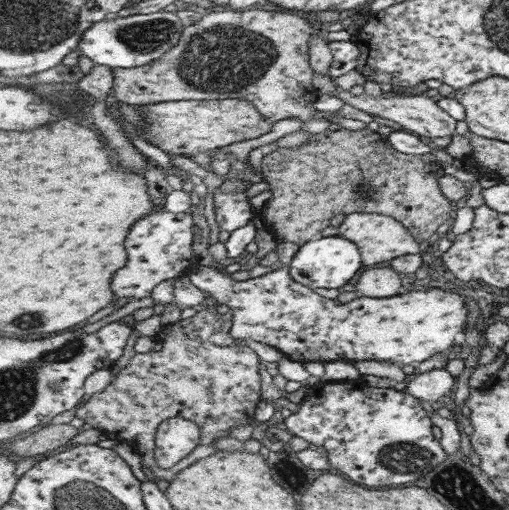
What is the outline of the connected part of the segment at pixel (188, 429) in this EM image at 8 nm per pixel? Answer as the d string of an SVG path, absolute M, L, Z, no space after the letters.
M181 416L165 420L157 432L155 461L157 468L171 469L190 457L200 446L201 426Z

